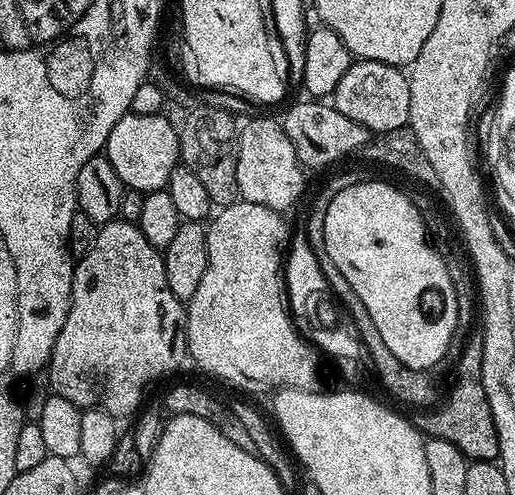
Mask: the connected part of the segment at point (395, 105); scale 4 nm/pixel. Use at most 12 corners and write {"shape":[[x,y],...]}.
{"shape":[[357,59],[331,102],[370,133],[409,126],[408,74]]}

